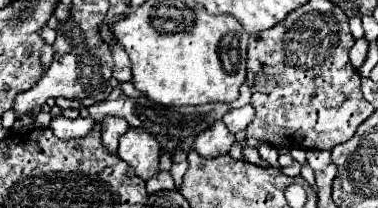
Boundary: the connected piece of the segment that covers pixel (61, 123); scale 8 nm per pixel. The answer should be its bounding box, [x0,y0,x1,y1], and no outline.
[50,115,94,139]

